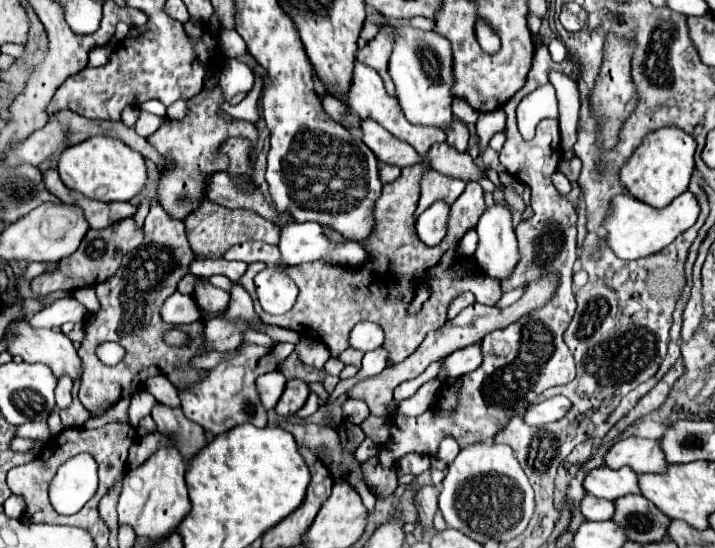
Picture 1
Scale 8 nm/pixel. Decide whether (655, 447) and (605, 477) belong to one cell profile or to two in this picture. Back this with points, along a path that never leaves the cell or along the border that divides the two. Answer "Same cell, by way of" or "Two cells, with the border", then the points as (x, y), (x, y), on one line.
Two cells, with the border (604, 465), (615, 470), (618, 470), (619, 468), (624, 468), (625, 466), (630, 466), (638, 475)

